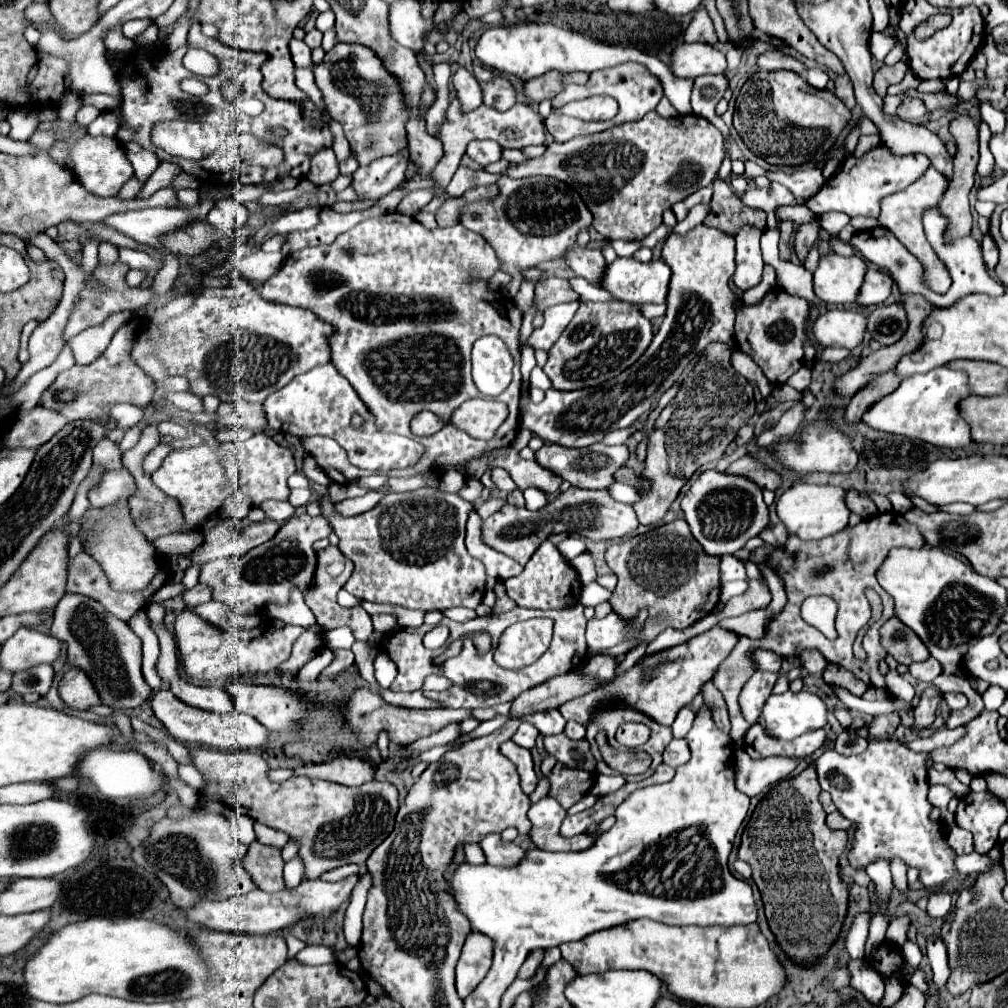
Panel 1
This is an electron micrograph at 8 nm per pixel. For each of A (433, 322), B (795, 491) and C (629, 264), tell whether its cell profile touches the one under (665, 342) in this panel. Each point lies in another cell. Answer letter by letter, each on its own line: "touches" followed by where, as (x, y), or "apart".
A: touches (519, 419)
B: apart
C: touches (670, 277)

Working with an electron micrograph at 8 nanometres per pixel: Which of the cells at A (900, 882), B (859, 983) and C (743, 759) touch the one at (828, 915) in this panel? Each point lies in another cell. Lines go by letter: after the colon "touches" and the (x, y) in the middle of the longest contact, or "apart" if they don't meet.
A: apart
B: apart
C: touches (777, 783)

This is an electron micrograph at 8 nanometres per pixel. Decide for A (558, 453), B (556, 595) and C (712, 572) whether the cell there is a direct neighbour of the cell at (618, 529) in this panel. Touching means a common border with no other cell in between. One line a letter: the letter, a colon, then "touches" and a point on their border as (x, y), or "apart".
A: touches (589, 488)
B: touches (534, 552)
C: touches (625, 537)

